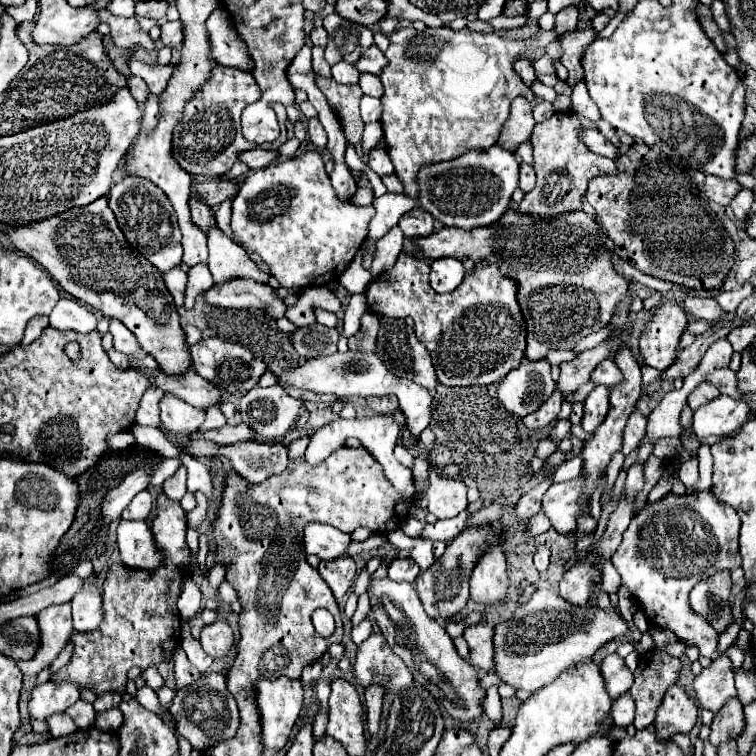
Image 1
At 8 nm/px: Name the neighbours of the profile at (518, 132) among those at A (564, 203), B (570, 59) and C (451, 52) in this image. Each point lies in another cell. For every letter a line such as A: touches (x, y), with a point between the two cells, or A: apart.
A: touches (532, 131)
B: apart
C: touches (509, 114)

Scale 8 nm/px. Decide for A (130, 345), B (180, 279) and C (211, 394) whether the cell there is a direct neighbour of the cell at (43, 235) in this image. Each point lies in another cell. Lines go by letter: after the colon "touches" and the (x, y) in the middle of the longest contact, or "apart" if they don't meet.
A: touches (128, 329)
B: touches (169, 293)
C: touches (172, 374)

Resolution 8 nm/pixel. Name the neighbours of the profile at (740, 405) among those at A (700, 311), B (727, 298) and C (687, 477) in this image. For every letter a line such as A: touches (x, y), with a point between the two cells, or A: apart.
A: apart
B: apart
C: apart

